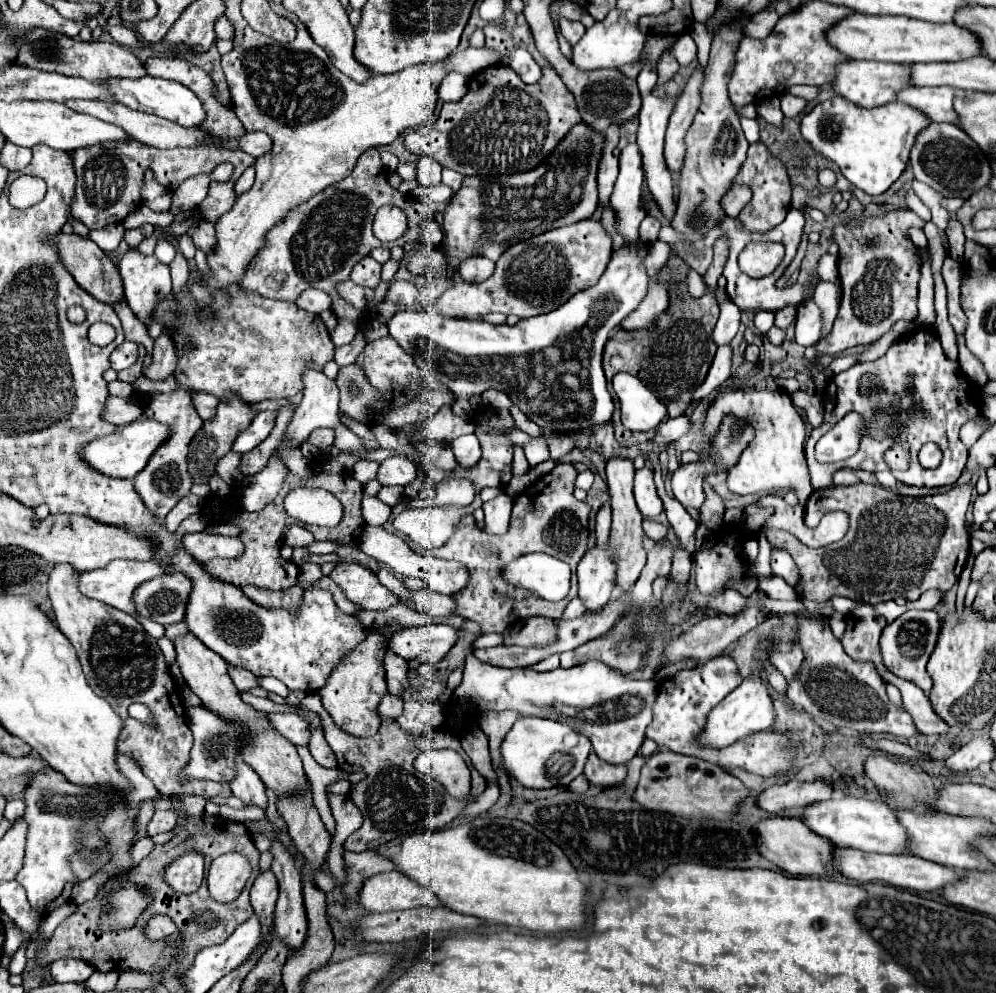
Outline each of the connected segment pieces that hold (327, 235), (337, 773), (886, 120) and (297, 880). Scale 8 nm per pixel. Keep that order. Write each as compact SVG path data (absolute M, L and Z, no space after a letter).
M370 148L358 158L354 172L348 178L330 184L310 200L298 204L298 208L292 208L286 214L286 220L278 222L278 226L266 234L266 248L262 248L262 252L254 258L254 264L246 270L246 276L242 276L240 288L252 290L262 298L286 302L296 302L308 288L320 288L334 298L332 310L336 316L350 318L358 324L362 316L366 318L366 312L360 312L344 302L334 292L334 284L348 280L356 262L360 262L372 248L380 246L380 242L372 238L372 218L384 204L406 208L406 242L418 240L422 236L422 220L434 216L430 206L414 200L412 196L406 198L388 184L388 174L380 162L380 152Z
M308 746L298 748L298 754L300 754L302 762L304 762L304 772L306 772L310 784L312 784L314 806L316 806L316 810L320 812L320 818L322 818L326 830L334 836L336 824L334 824L334 818L332 818L332 812L330 812L328 798L326 798L326 792L324 792L324 790L326 790L328 784L332 784L332 782L338 780L338 778L348 778L348 780L356 780L356 782L358 782L358 780L363 780L365 778L365 774L363 772L347 773L340 770L338 767L334 768L334 770L328 770L328 768L318 766L316 760L312 758Z
M836 96L834 100L816 104L812 112L800 120L800 134L816 154L834 162L854 186L866 194L878 196L884 194L906 170L918 132L928 124L930 120L924 112L910 108L900 100L866 110L850 104L850 100L842 100L842 96Z
M278 836L270 838L270 848L268 852L274 856L272 862L272 872L278 878L278 886L280 886L280 896L276 902L276 914L274 914L274 932L278 934L278 938L288 944L292 950L296 950L304 938L306 938L306 928L308 928L308 920L306 920L306 910L304 910L304 902L302 902L302 874L300 868L296 866L294 856L290 854L290 850L282 844L282 840Z

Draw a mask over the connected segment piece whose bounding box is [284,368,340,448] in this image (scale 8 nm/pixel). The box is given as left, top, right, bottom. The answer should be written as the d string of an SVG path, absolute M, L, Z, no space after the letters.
M308 368L304 372L304 398L296 408L284 438L286 448L300 448L312 430L330 426L340 428L338 420L338 386L324 372Z

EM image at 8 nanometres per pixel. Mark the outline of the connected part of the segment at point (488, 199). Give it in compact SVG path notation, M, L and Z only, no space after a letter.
M578 122L562 138L562 144L554 148L554 154L546 156L546 160L538 168L532 168L530 172L518 172L506 176L466 176L462 188L454 192L452 200L448 202L442 220L444 242L440 252L444 254L448 276L454 282L458 282L458 268L462 260L468 260L470 256L486 256L492 262L496 262L502 256L502 252L506 252L510 246L522 240L528 240L532 236L538 236L542 232L548 232L564 224L574 224L578 220L590 218L598 208L596 174L598 174L602 148L604 148L604 134L590 128L584 122Z

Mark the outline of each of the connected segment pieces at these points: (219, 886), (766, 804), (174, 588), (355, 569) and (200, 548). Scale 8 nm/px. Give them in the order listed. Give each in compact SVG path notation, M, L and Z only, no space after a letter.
M224 854L210 866L208 888L212 898L218 902L236 900L250 874L252 866L242 854Z
M790 780L786 784L776 784L768 788L760 796L758 806L768 812L778 812L784 808L802 808L806 804L828 800L832 792L834 790L830 788L830 784L822 784L822 780L814 780L814 782Z
M184 574L156 576L154 580L140 584L134 594L136 612L160 624L180 622L184 620L190 588L192 584Z
M340 562L330 578L344 590L344 594L364 610L388 610L400 602L400 598L380 584L378 576L368 568L354 562Z
M206 530L186 534L182 538L182 544L202 564L206 564L212 558L238 558L244 552L242 540L210 534Z

